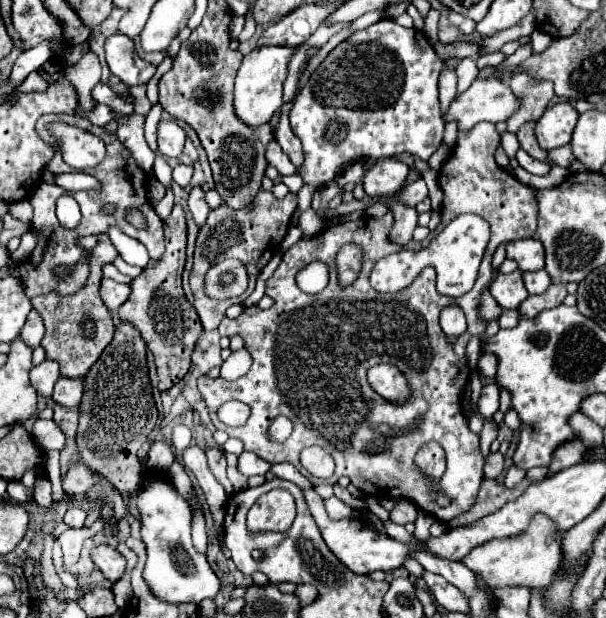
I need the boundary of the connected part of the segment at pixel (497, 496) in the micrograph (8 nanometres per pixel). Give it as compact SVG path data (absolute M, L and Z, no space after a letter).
M484 480L482 486L480 486L480 492L478 492L474 508L470 508L466 514L454 518L450 522L450 526L466 526L466 524L478 522L480 518L484 518L484 516L494 514L496 510L500 510L506 502L512 502L514 498L518 498L526 488L528 488L526 480L522 480L512 490L506 490L498 480Z

